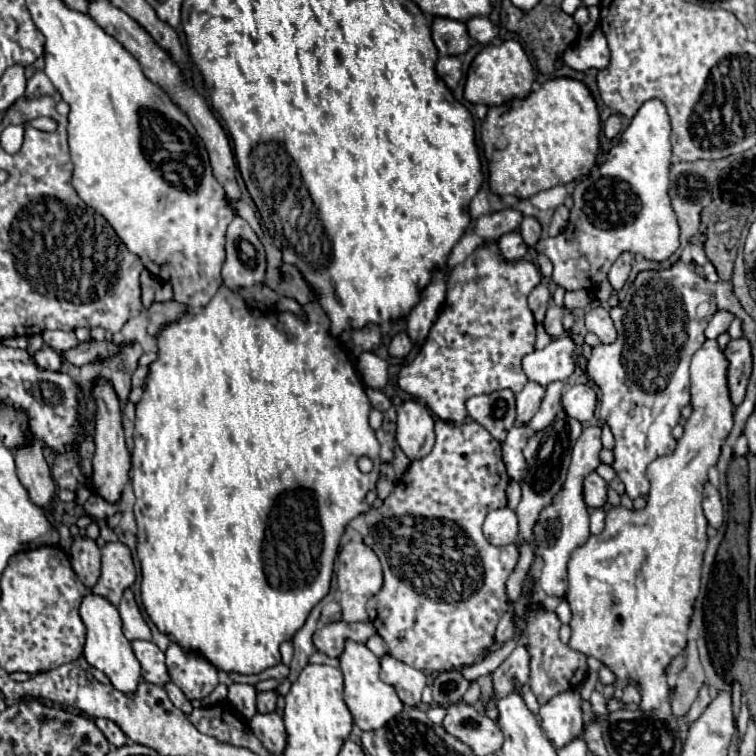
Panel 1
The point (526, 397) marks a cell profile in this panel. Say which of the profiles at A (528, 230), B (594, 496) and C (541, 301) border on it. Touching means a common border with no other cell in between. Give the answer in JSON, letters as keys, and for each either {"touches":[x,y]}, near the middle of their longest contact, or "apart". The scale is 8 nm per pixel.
{"A":"apart","B":"apart","C":"apart"}

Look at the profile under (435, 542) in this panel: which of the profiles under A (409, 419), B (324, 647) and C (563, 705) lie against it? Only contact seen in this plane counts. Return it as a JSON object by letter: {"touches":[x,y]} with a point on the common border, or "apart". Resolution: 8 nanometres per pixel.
{"A":{"touches":[433,445]},"B":{"touches":[374,625]},"C":"apart"}

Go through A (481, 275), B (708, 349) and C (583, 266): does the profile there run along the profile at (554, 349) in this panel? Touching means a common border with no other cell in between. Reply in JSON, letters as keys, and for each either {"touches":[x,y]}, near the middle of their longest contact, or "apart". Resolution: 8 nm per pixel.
{"A":{"touches":[523,367]},"B":"apart","C":"apart"}

